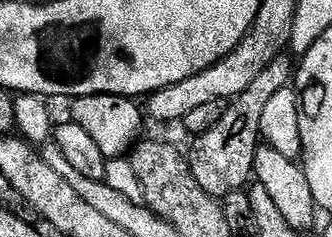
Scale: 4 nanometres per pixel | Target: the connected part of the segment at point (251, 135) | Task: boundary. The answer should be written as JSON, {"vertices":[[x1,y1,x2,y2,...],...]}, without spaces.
{"vertices":[[281,55,242,91,242,95,233,97,225,108,222,119,210,131,199,134,196,141,186,149,188,165,192,168,194,179,198,179,198,187,214,198,223,199,231,192,243,190,253,180,256,168,256,151,262,144,260,120,262,111,266,108,276,92,291,86,294,81,294,61,288,55]]}

